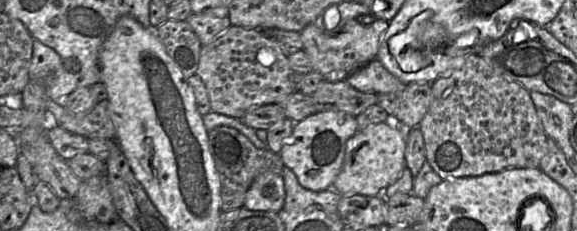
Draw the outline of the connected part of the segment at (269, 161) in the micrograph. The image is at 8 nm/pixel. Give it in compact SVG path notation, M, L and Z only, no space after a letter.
M217 126L208 131L210 151L220 178L221 210L243 207L246 193L257 176L264 172L282 174L284 167L279 153L270 149L258 149L238 130L229 126Z

